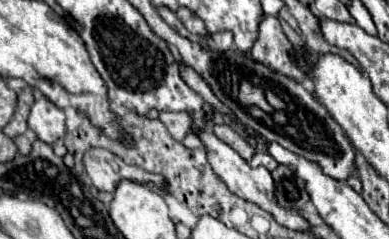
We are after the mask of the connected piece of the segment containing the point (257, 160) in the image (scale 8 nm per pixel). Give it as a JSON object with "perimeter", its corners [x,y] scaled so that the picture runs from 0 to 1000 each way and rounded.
{"perimeter":[[[661,632],[661,640],[650,649],[650,665],[640,674],[640,690],[645,690],[645,699],[666,699],[666,690],[676,690],[676,699],[686,699],[692,715],[702,715],[702,707],[712,699],[712,674],[707,674],[686,632]]]}

